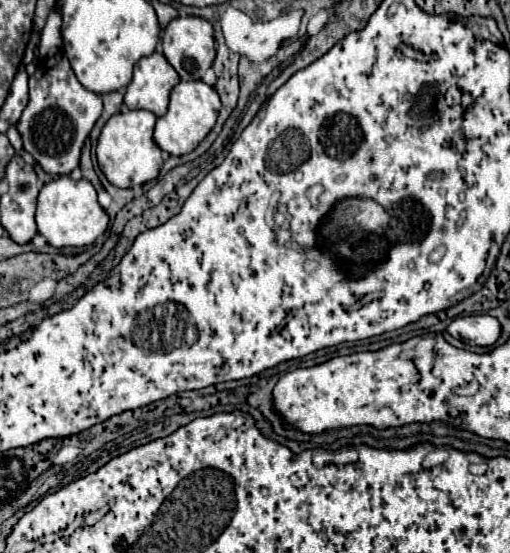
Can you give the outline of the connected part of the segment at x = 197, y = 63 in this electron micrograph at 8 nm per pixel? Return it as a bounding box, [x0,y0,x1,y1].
[162,17,216,81]

